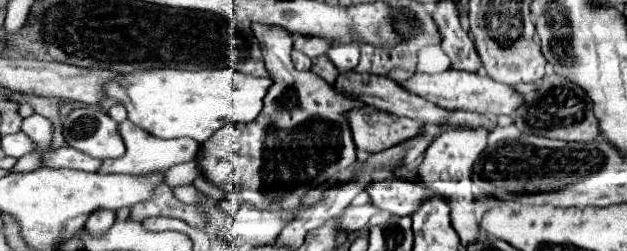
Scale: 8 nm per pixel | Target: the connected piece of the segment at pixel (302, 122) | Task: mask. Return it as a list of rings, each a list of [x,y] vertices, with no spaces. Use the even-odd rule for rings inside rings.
[[[252,27],[256,39],[260,41],[262,55],[266,61],[266,69],[270,71],[270,77],[274,79],[274,85],[270,87],[262,113],[244,125],[232,125],[220,127],[206,143],[200,145],[198,153],[198,165],[202,169],[202,175],[212,181],[216,187],[224,187],[226,199],[236,205],[252,205],[256,209],[296,209],[300,201],[306,197],[306,191],[332,181],[338,173],[348,169],[352,163],[356,163],[356,143],[352,139],[350,125],[346,121],[346,113],[352,109],[362,109],[366,103],[356,99],[354,95],[346,91],[338,91],[334,85],[328,85],[318,75],[310,71],[296,71],[290,49],[292,49],[292,35],[286,35],[280,27]]]

